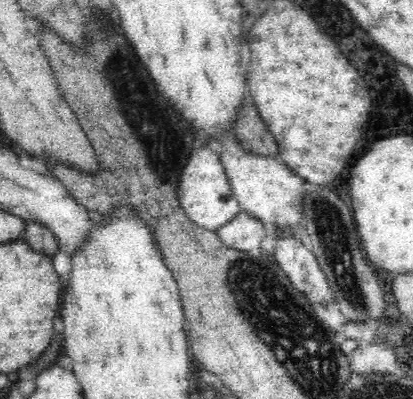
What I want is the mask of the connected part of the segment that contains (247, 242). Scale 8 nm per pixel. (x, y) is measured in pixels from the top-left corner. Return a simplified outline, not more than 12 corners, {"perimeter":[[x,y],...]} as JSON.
{"perimeter":[[241,210],[217,232],[227,246],[247,252],[267,239],[265,222]]}

